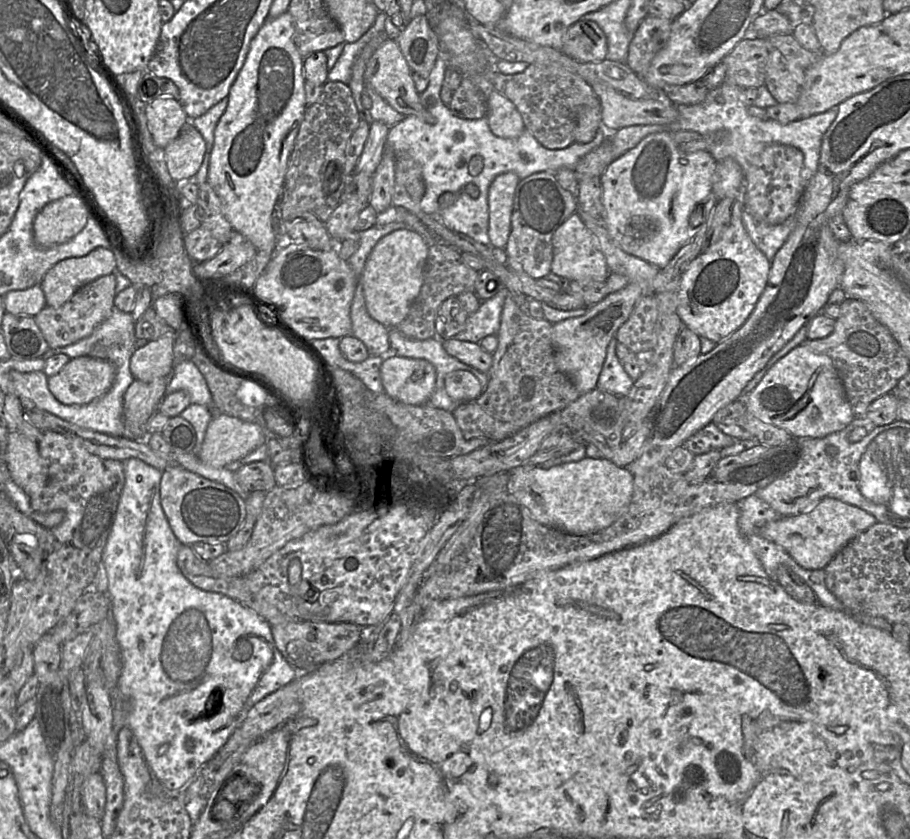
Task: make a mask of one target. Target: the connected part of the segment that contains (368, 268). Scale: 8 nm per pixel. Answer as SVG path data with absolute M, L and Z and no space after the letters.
M409 229L395 230L377 242L359 277L371 317L389 329L396 328L405 319L420 293L428 251L429 246L422 236Z

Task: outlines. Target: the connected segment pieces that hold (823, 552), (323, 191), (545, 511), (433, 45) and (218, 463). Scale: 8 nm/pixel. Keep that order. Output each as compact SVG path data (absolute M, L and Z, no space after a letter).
M823 498L810 512L783 516L759 528L759 535L788 552L803 568L824 569L834 556L853 538L877 523L868 512L834 498Z
M327 81L316 102L305 110L289 158L278 207L284 223L295 219L325 224L341 202L348 183L345 175L345 149L360 121L352 92L342 82Z
M584 458L549 469L522 464L509 471L507 491L542 525L572 535L589 535L606 529L626 511L632 499L633 486L634 476L627 467L620 468L603 458Z
M425 15L411 19L396 39L410 68L419 94L429 84L429 75L439 57L440 42Z
M216 413L207 427L198 458L209 466L224 468L266 442L259 424Z

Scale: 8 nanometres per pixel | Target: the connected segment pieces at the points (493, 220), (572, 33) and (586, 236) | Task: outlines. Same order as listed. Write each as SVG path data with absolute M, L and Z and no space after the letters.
M513 172L498 175L488 190L488 235L492 247L504 248L511 231L511 214L519 177Z
M579 20L563 36L562 52L581 62L602 62L607 50L606 36L593 21Z
M574 213L555 231L552 238L553 261L551 273L573 280L594 280L606 282L610 271L600 250L596 237L587 228L579 214Z

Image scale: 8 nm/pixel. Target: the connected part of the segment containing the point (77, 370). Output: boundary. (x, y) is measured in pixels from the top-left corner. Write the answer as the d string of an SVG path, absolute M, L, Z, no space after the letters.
M82 356L70 359L57 374L48 377L48 388L62 404L82 405L104 395L115 377L112 362Z

